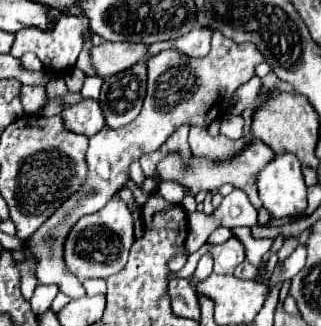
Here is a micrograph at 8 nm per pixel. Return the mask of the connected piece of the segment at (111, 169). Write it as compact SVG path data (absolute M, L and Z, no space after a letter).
M214 32L212 36L212 50L208 56L204 58L190 58L186 54L182 54L176 48L168 48L162 50L156 56L148 58L148 94L144 98L144 106L142 112L138 114L138 118L134 122L130 122L128 126L122 126L118 130L114 128L102 128L98 134L94 134L90 138L90 146L86 152L86 162L88 162L88 180L86 186L82 186L76 194L72 194L50 218L46 224L40 226L40 230L36 230L34 238L28 240L28 252L32 252L38 258L38 270L36 276L40 280L40 284L58 284L60 292L64 292L70 298L82 298L86 296L86 290L82 286L82 282L70 274L62 262L62 242L66 240L66 234L70 232L70 228L74 226L74 222L78 222L78 218L86 216L86 214L94 214L98 212L126 182L128 178L128 166L132 160L138 160L142 154L146 152L154 152L158 150L168 138L170 134L176 132L176 128L180 128L182 124L188 126L200 126L200 128L208 128L208 124L222 116L229 106L231 106L232 94L236 92L236 88L240 88L240 84L246 84L252 76L254 76L254 68L264 62L262 52L258 52L254 48L254 44L236 44L230 38L226 38L222 32Z

